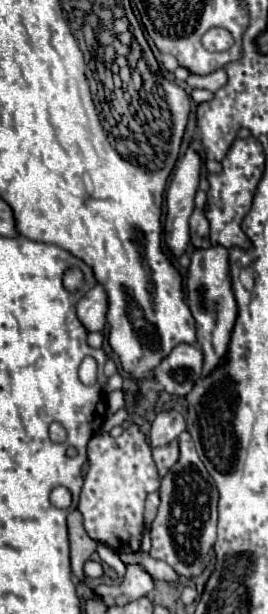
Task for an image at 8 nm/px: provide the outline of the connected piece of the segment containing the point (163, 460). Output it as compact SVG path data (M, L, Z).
M173 440L173 442L167 444L167 446L153 448L153 460L155 460L155 464L157 464L159 476L165 476L167 470L177 462L177 458L179 458L179 446L177 446L177 440Z

